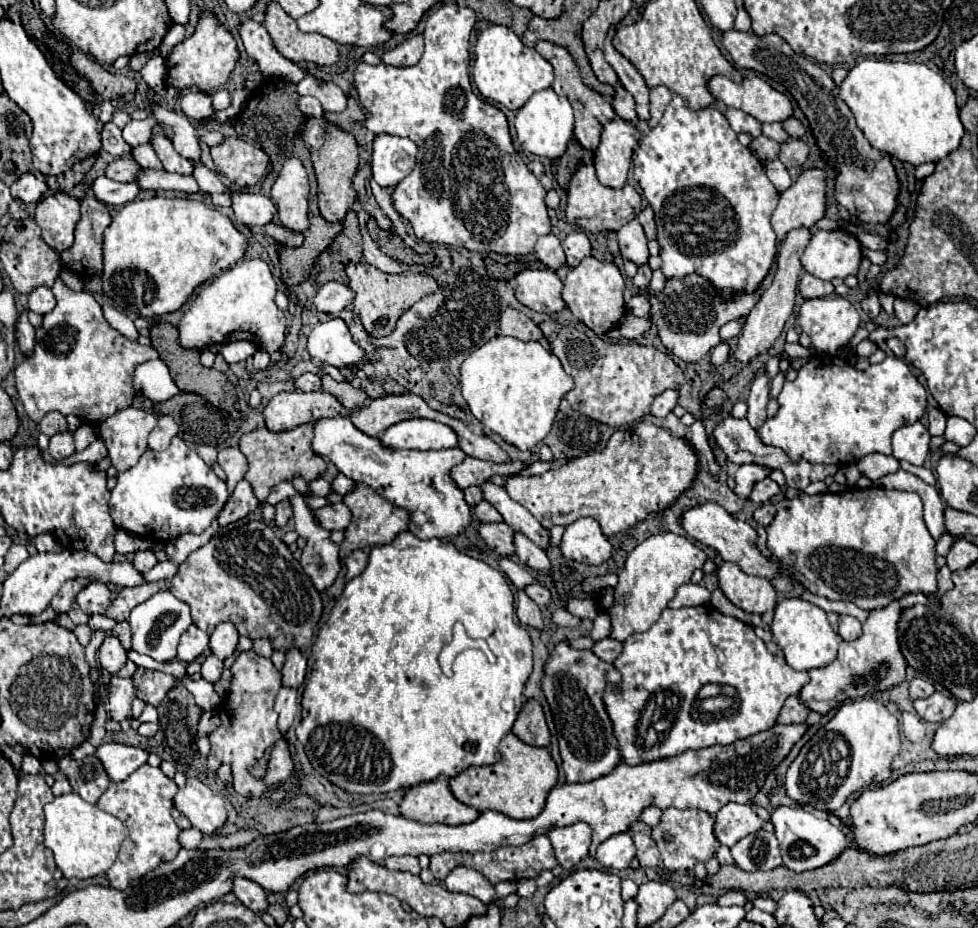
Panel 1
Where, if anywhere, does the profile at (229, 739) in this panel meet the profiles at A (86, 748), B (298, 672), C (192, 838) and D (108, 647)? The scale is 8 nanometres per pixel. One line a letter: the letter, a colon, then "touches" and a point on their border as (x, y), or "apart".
A: apart
B: touches (281, 677)
C: apart
D: apart

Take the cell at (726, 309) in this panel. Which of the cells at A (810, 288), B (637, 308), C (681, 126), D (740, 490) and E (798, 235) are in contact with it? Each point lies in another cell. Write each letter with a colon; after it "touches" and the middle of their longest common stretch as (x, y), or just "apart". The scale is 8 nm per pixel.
A: apart
B: touches (649, 306)
C: touches (717, 288)
D: apart
E: touches (764, 291)

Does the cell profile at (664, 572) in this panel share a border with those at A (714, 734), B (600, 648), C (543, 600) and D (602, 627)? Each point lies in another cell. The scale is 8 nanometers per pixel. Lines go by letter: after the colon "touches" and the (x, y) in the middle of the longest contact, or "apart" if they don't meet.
A: touches (648, 629)
B: touches (615, 640)
C: apart
D: touches (610, 623)

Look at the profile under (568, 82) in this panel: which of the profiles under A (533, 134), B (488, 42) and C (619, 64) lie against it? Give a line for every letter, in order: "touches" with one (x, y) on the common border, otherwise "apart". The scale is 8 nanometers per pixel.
A: touches (570, 104)
B: touches (548, 62)
C: apart

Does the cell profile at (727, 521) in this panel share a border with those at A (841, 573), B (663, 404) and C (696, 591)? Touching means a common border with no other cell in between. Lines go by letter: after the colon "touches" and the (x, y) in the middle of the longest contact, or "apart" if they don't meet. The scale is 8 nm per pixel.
A: touches (781, 564)
B: apart
C: apart

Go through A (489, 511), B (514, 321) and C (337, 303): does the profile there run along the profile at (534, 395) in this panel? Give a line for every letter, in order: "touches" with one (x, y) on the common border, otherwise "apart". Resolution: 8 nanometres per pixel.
A: apart
B: touches (520, 339)
C: apart

